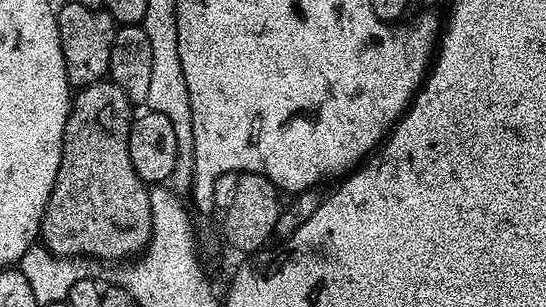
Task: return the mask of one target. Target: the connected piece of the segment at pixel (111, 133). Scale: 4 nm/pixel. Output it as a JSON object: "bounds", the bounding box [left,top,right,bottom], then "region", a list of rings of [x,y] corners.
{"bounds":[41,80,153,262],"region":[[[104,80],[82,87],[72,97],[69,120],[63,133],[61,164],[57,180],[43,213],[41,242],[51,254],[61,258],[88,258],[111,262],[114,258],[131,260],[142,255],[150,244],[153,216],[150,215],[148,183],[137,176],[133,160],[129,158],[129,132],[133,121],[133,104],[121,92],[116,82]]]}

